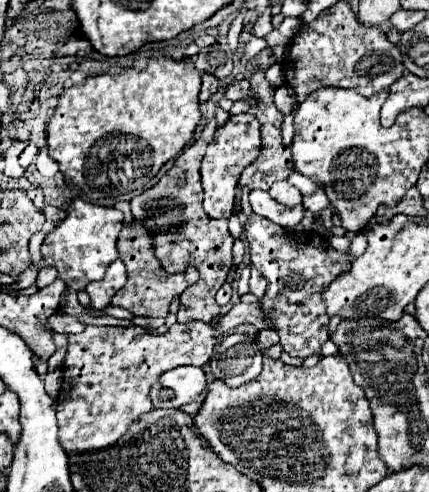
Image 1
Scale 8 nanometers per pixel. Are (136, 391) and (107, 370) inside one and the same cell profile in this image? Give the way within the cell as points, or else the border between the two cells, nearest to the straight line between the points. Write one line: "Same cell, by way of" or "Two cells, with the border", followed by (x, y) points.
Same cell, by way of (128, 395), (111, 389)

